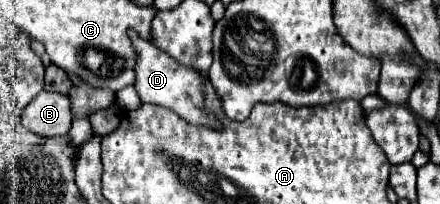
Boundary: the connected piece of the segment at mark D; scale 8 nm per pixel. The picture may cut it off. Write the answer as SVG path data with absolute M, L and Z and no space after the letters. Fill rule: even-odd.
M129 31L127 35L129 35L135 55L137 55L137 59L135 59L135 91L139 93L141 101L171 109L177 115L181 115L187 123L209 123L211 127L217 127L217 121L213 121L211 117L205 117L205 113L203 113L203 93L199 91L201 73L181 67L173 57L169 57L161 49L153 47L151 41L141 39L135 31Z

